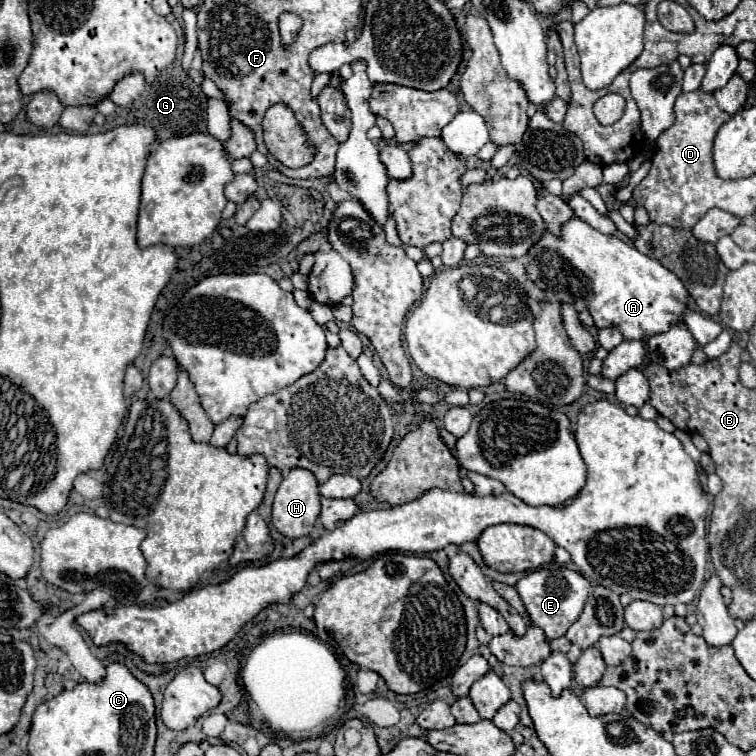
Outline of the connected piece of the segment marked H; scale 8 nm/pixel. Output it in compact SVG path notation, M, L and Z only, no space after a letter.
M291 468L283 476L283 482L279 484L279 490L273 500L273 526L287 538L301 538L301 536L311 534L321 510L319 500L321 500L319 482L315 474L305 468Z

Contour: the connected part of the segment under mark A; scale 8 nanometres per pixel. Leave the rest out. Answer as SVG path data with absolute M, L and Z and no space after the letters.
M571 218L571 222L563 226L561 238L555 238L547 232L527 252L527 274L541 290L551 290L559 302L571 302L577 308L577 312L587 308L599 330L611 326L619 328L619 332L627 340L645 340L655 334L667 332L669 326L673 326L675 322L683 322L683 314L689 308L687 288L661 262L641 254L639 250L615 236L605 236L597 232L579 218Z

